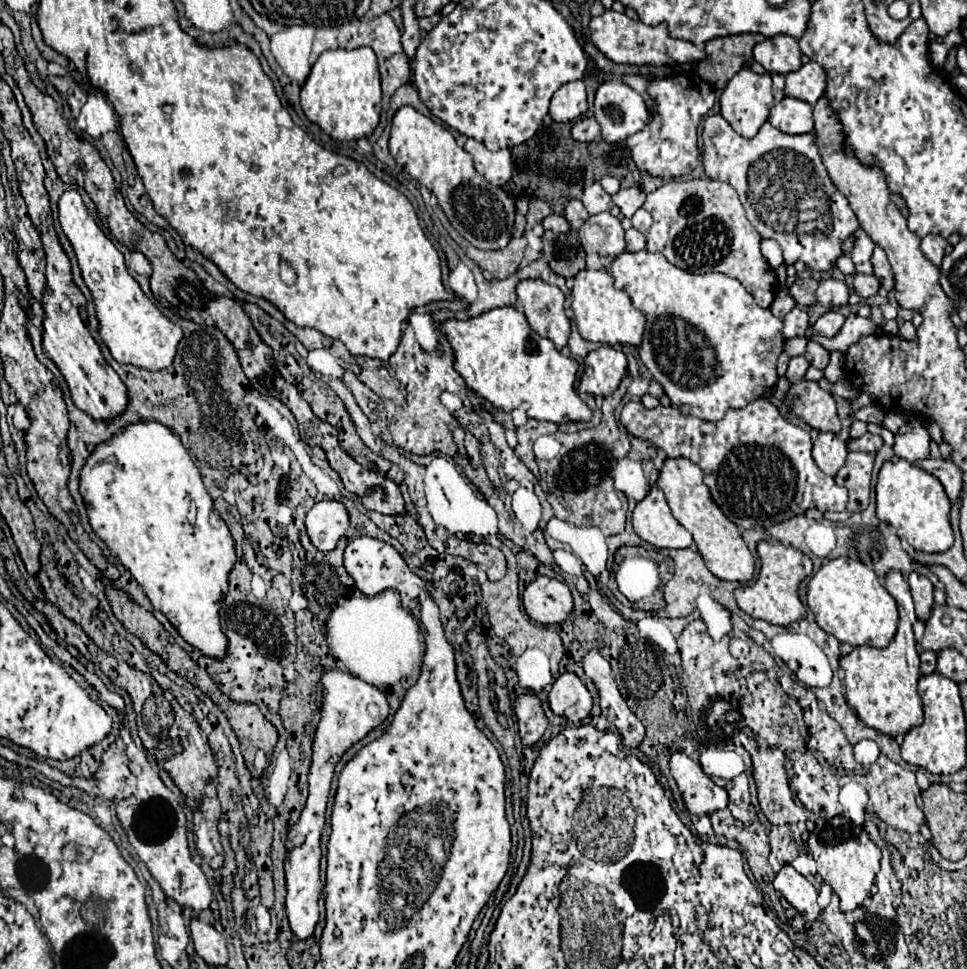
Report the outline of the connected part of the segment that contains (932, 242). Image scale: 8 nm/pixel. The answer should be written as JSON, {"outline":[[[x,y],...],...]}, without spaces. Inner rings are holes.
{"outline":[[[929,234],[929,236],[925,236],[925,238],[921,240],[921,250],[923,250],[923,254],[925,254],[935,266],[941,266],[941,260],[943,260],[943,256],[945,256],[945,248],[947,248],[947,240],[941,238],[941,236]]]}

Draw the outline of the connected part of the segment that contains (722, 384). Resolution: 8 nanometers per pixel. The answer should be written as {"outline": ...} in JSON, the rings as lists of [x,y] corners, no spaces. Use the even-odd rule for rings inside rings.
{"outline":[[[623,252],[609,266],[617,288],[625,288],[635,308],[647,316],[645,336],[639,346],[639,358],[663,386],[665,394],[685,414],[717,422],[729,408],[745,408],[749,402],[765,396],[779,380],[775,370],[777,358],[783,352],[783,322],[771,310],[757,306],[753,296],[735,278],[721,274],[689,274],[667,262],[661,252]],[[703,344],[713,348],[715,358],[703,358]]]}

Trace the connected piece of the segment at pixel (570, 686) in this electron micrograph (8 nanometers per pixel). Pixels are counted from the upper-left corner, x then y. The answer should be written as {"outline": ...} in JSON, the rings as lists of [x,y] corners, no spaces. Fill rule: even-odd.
{"outline":[[[565,672],[555,680],[549,692],[549,704],[553,714],[569,722],[581,722],[591,714],[593,698],[577,674]]]}

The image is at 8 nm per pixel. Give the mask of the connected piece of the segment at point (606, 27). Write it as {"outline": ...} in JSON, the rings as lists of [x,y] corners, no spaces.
{"outline":[[[605,10],[601,16],[593,18],[591,24],[591,42],[613,62],[617,64],[681,64],[691,60],[705,58],[705,52],[699,50],[695,44],[689,44],[685,40],[675,40],[669,36],[665,24],[661,26],[647,26],[643,22],[633,22],[625,14],[619,14],[615,10]]]}

